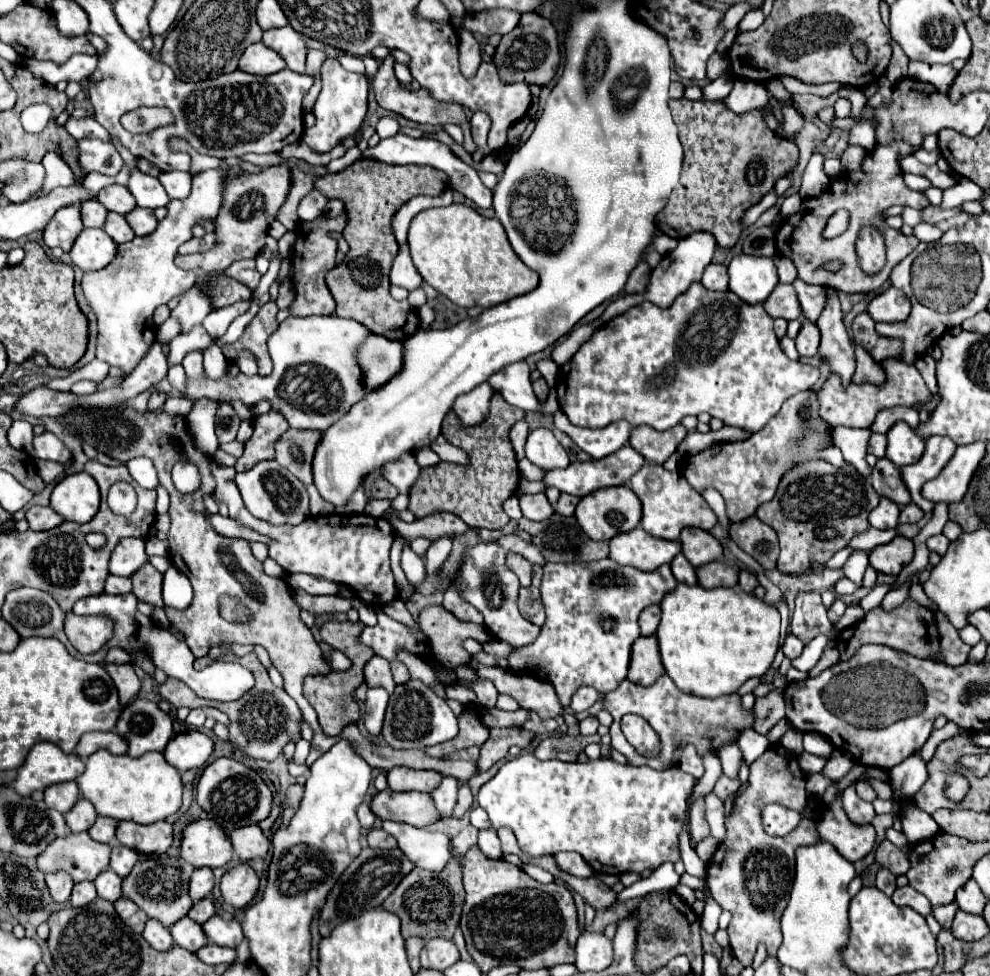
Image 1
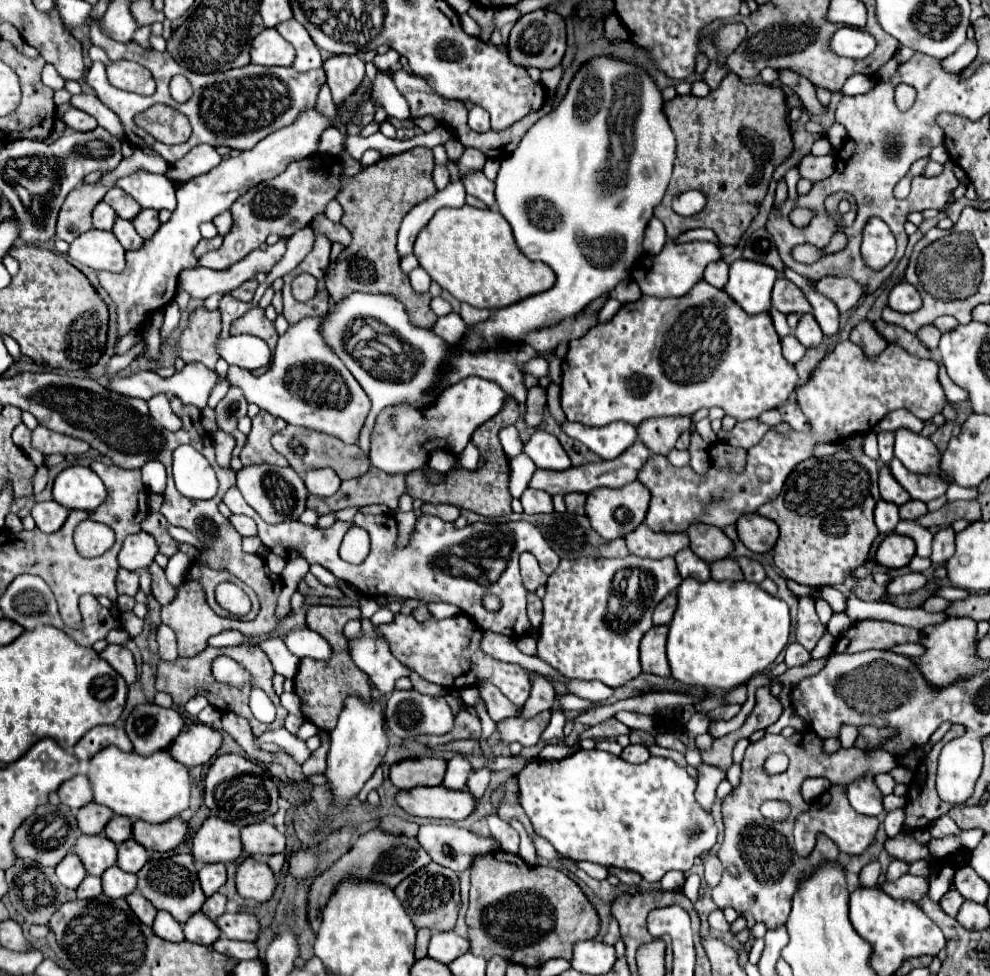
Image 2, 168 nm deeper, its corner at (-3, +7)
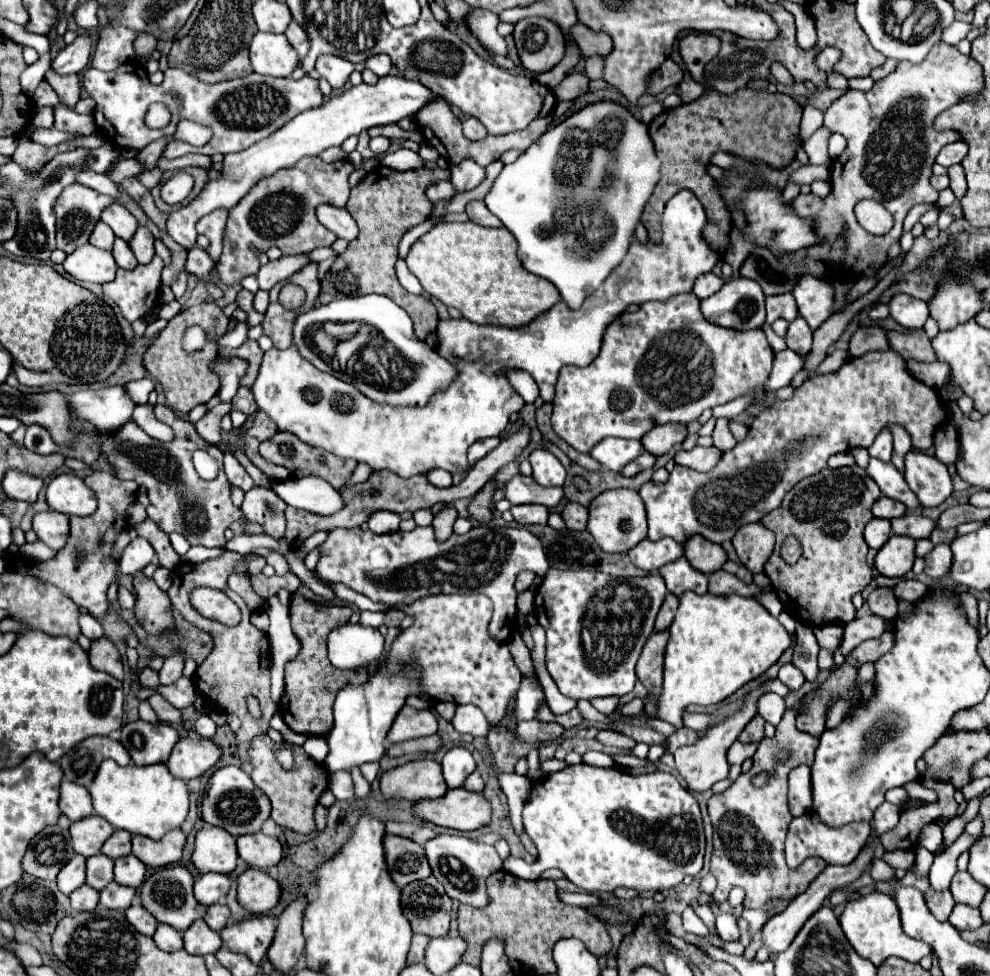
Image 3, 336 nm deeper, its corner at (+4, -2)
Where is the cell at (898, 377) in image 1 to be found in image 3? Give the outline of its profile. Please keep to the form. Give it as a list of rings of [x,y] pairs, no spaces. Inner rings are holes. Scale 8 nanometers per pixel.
[[[887,349],[849,359],[841,365],[839,371],[807,379],[791,399],[775,401],[767,411],[761,411],[751,425],[747,439],[725,451],[721,455],[721,461],[711,471],[699,473],[683,465],[675,465],[669,481],[661,485],[657,485],[655,481],[643,483],[639,495],[647,507],[647,539],[659,541],[663,537],[673,537],[677,543],[685,543],[691,535],[699,533],[713,543],[723,543],[731,539],[741,525],[757,523],[765,513],[773,511],[781,503],[781,497],[797,481],[801,481],[801,477],[825,469],[831,455],[855,447],[869,447],[885,425],[897,423],[905,427],[913,439],[913,447],[925,451],[933,445],[933,433],[937,431],[937,427],[941,427],[947,419],[947,411],[937,399],[937,391],[911,375],[905,359],[901,359],[899,353]]]

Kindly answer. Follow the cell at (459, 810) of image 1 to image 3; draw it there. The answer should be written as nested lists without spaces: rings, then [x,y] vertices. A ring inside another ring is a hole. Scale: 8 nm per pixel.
[[[473,771],[467,779],[465,779],[465,783],[463,783],[463,787],[467,789],[467,791],[473,791],[473,793],[481,793],[483,791],[483,779],[481,779],[481,775],[477,773],[477,771]]]

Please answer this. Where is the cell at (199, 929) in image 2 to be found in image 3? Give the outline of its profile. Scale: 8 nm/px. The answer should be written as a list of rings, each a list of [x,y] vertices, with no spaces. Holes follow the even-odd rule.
[[[195,921],[187,931],[183,931],[185,951],[191,955],[209,955],[221,949],[221,937],[217,931],[209,929],[205,921]]]

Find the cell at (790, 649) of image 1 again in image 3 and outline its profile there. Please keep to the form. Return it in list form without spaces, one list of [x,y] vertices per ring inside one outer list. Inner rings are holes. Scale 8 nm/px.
[[[785,663],[785,665],[781,665],[781,669],[779,669],[779,681],[783,681],[789,689],[799,689],[803,683],[805,683],[805,677],[803,677],[803,673],[799,673],[791,663]]]

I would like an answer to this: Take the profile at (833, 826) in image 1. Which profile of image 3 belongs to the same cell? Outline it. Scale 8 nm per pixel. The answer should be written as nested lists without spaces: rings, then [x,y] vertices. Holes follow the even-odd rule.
[[[809,811],[805,815],[793,817],[785,841],[785,859],[789,869],[797,869],[807,857],[821,857],[831,865],[847,865],[859,855],[869,835],[871,835],[869,823],[847,823],[841,827],[829,827],[819,819],[817,813]]]

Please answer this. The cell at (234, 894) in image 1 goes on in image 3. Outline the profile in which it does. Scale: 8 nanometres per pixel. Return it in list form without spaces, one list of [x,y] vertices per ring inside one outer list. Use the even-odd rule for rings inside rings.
[[[249,867],[237,879],[237,901],[245,911],[253,915],[261,915],[273,909],[279,901],[279,895],[279,883],[261,869]]]

